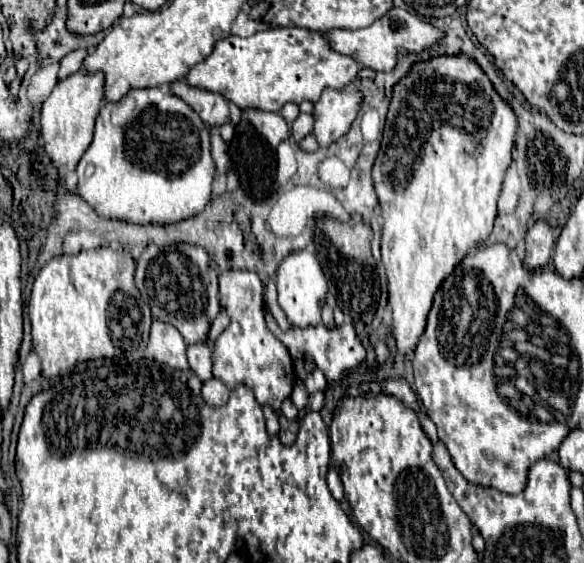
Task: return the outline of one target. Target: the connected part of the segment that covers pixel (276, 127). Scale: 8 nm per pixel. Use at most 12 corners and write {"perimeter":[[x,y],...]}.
{"perimeter":[[243,110],[259,134],[275,148],[289,136],[277,112]]}

